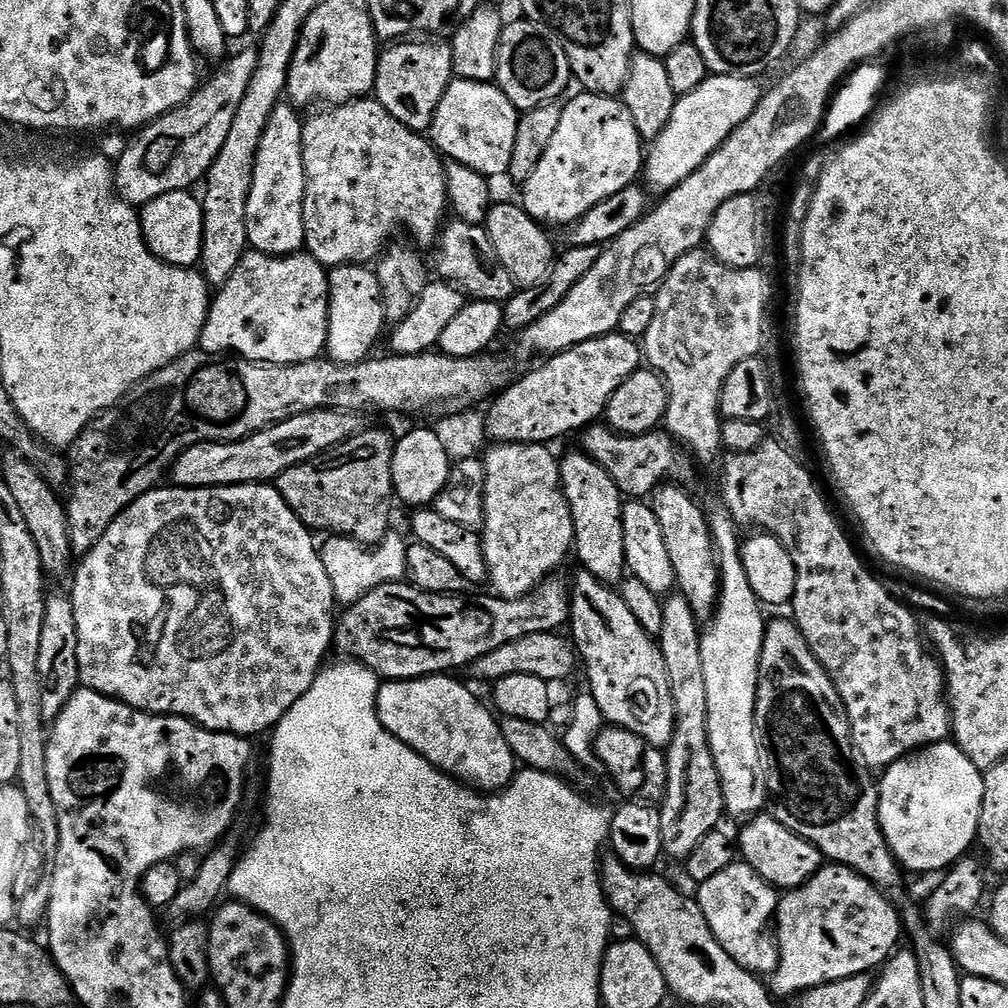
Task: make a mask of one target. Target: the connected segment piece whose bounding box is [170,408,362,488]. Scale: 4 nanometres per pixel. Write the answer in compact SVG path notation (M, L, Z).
M323 408L263 428L245 440L233 440L227 444L195 444L172 463L170 480L178 488L219 488L225 484L272 482L287 468L321 456L326 449L356 435L362 428L360 420L359 415L351 412Z

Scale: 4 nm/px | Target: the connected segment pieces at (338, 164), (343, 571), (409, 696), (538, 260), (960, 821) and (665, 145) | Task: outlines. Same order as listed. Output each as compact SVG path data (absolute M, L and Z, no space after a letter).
M375 98L352 100L348 104L338 104L329 107L327 110L317 112L320 112L317 116L312 116L309 120L307 117L303 121L304 133L302 134L302 162L304 163L304 191L306 193L304 248L307 255L313 256L318 263L324 265L325 269L328 270L341 268L344 264L367 265L369 262L375 261L383 253L386 245L395 237L392 235L395 234L398 226L408 228L409 234L413 236L411 239L421 249L431 249L440 235L441 227L446 220L446 213L450 208L448 187L444 177L444 160L441 153L436 151L431 139L425 138L421 133L411 132L409 128L402 126L402 122L398 122L398 118L391 116Z
M335 534L329 535L325 540L328 541L326 541L325 544L321 543L319 545L318 551L320 557L322 558L322 566L326 566L326 575L330 577L330 586L334 586L334 594L336 595L337 605L347 606L350 604L356 604L359 599L361 599L364 595L369 594L372 590L374 590L375 587L382 586L384 583L394 583L396 581L403 581L405 577L407 577L408 567L406 566L406 554L408 553L408 545L409 545L409 541L407 539L403 540L403 538L400 536L395 536L395 534L389 534L385 536L384 539L381 540L379 544L375 546L359 544L357 540L350 539L345 539L342 542L341 537Z
M441 674L381 683L376 713L384 729L426 758L439 772L485 794L498 792L508 786L518 771L516 755L506 746L493 709L454 677Z
M493 203L482 226L490 234L490 242L494 245L494 251L498 253L498 262L506 266L510 278L514 278L517 286L533 288L548 279L550 261L554 256L552 240L548 237L549 229L534 219L523 206L519 203Z
M954 742L943 744L927 744L909 752L900 760L896 760L889 768L883 769L879 777L880 801L878 802L878 818L880 829L896 855L896 863L901 869L912 872L940 872L951 869L958 860L969 855L968 847L977 843L976 831L980 825L982 814L982 798L984 797L984 772L962 754L962 750Z
M709 75L708 79L690 94L679 97L674 106L674 114L670 114L670 122L666 122L666 130L651 141L642 165L643 179L648 179L647 187L677 188L702 162L706 162L730 138L730 134L758 106L762 95L761 81L751 76L718 76Z

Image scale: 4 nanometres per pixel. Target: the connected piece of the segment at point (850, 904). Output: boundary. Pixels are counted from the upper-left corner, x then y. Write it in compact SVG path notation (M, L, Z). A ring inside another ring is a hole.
M835 862L825 863L805 884L787 889L779 897L774 932L775 928L776 940L780 943L780 961L776 964L772 984L770 980L770 988L777 997L789 998L826 982L862 976L871 973L871 968L879 969L897 951L896 943L902 937L902 921L897 905L881 889L875 888L865 876Z

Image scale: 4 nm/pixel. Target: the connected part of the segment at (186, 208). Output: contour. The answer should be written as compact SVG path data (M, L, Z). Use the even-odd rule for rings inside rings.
M191 191L162 194L162 198L154 198L152 202L139 209L140 230L146 246L163 264L169 264L175 268L195 269L200 263L202 234L204 233L204 205L199 195L192 195Z

